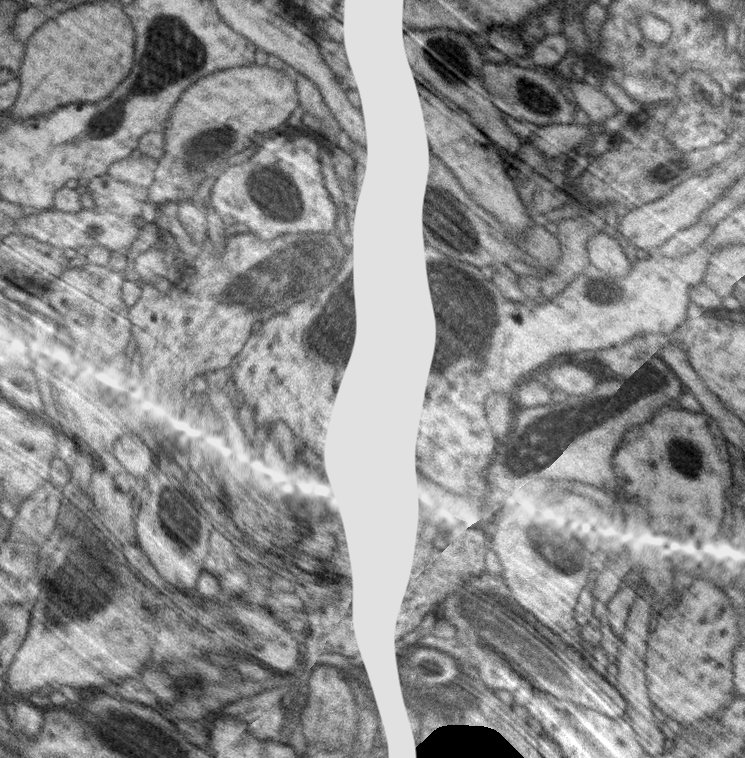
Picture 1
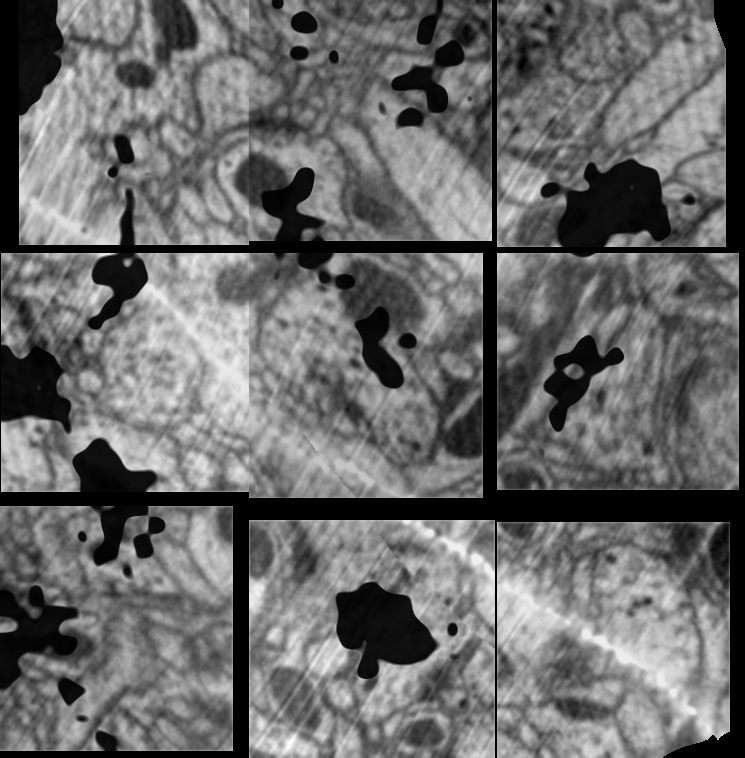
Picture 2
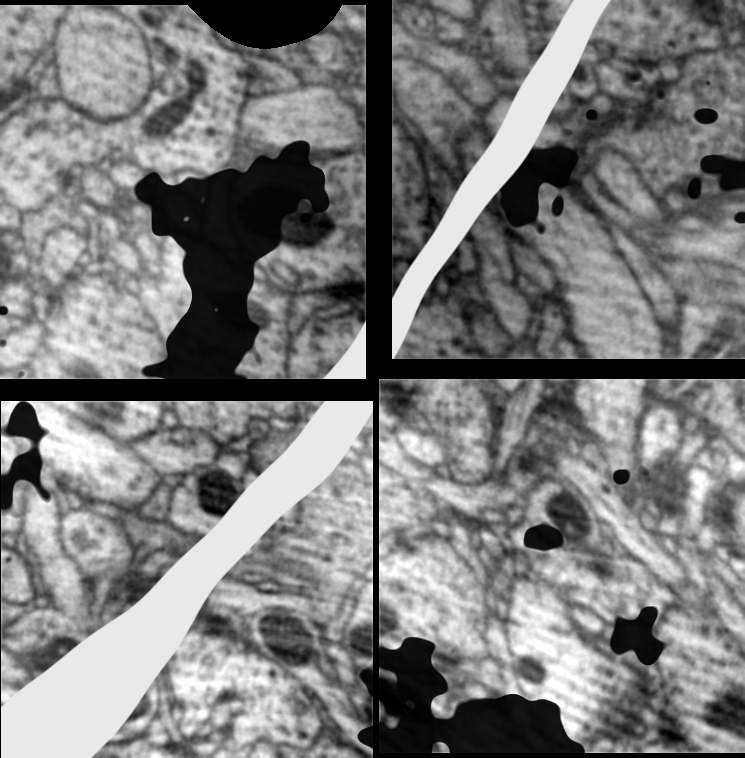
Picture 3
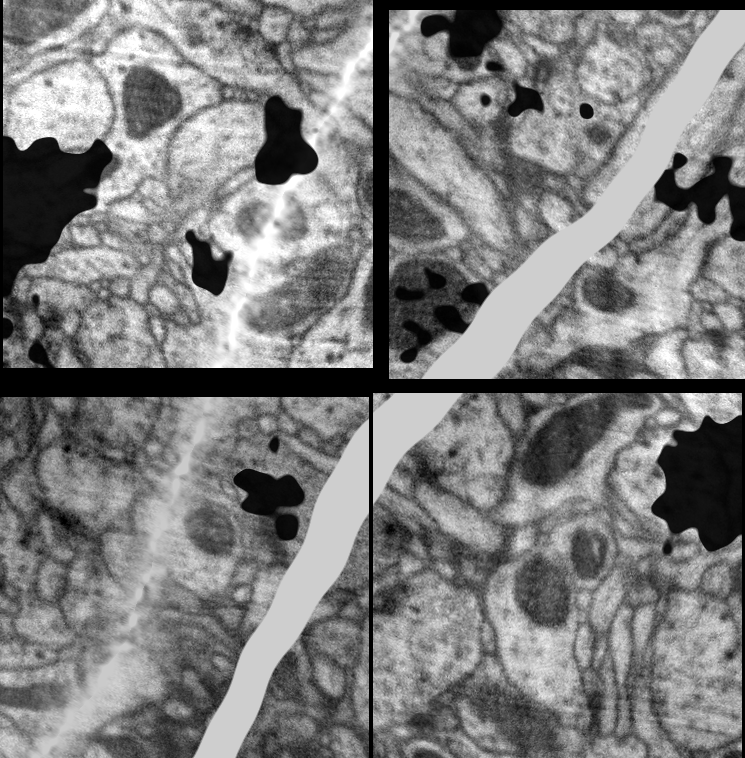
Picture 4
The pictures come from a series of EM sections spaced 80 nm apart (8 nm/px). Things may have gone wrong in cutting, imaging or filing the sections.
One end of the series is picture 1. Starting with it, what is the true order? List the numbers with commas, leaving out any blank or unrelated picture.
1, 4, 2, 3

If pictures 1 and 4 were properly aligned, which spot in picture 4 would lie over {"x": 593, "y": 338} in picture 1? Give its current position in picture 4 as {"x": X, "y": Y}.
{"x": 605, "y": 340}

